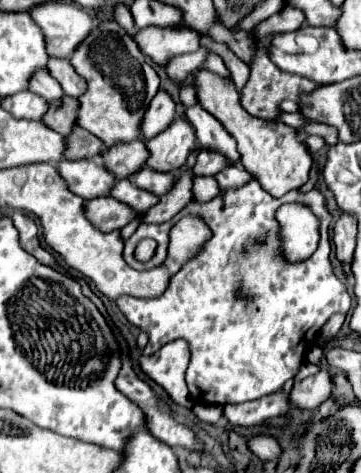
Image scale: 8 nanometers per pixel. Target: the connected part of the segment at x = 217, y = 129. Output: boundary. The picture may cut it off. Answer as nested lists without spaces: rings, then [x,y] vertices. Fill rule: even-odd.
[[[199,104],[187,108],[185,114],[187,114],[187,120],[195,128],[197,142],[199,142],[201,150],[219,152],[219,154],[223,154],[227,158],[229,164],[239,162],[239,152],[235,148],[235,138],[223,128],[223,124],[219,124],[219,120],[215,120]]]

